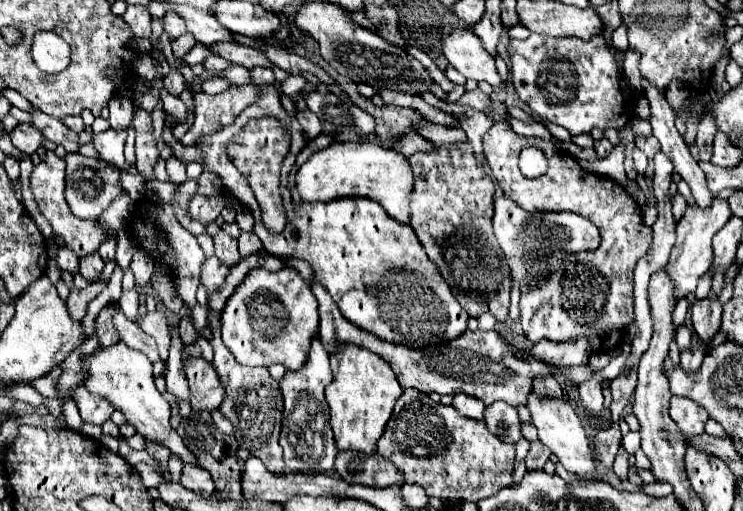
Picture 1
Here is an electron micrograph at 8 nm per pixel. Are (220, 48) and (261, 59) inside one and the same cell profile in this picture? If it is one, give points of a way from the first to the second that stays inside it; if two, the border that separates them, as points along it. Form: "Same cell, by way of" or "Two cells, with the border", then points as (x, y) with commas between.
Same cell, by way of (240, 53)

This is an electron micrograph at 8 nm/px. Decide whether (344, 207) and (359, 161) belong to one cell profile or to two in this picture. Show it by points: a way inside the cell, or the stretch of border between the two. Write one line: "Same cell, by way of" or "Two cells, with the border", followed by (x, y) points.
Two cells, with the border (302, 201), (308, 203), (327, 203), (337, 198), (351, 196), (370, 198), (378, 202), (385, 209), (388, 217), (391, 217), (395, 222), (410, 225)

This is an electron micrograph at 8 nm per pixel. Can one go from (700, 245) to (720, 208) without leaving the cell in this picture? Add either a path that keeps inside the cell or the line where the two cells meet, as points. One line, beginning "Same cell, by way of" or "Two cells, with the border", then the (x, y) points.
Same cell, by way of (711, 226)

